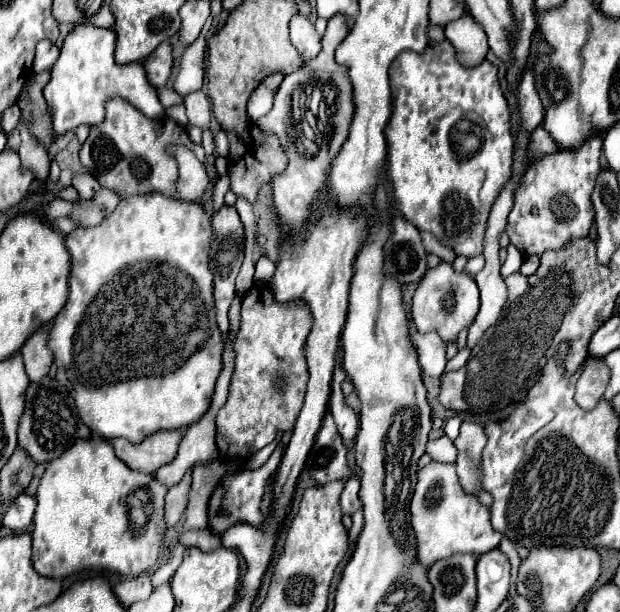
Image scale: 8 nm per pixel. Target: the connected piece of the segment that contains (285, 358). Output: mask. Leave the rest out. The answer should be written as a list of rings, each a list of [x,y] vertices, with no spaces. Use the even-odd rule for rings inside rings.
[[[255,284],[243,296],[241,330],[235,340],[235,372],[231,376],[227,404],[217,414],[217,448],[223,456],[253,456],[275,440],[277,430],[293,430],[309,378],[305,340],[311,324],[311,310],[303,300],[279,304],[267,284]],[[273,376],[283,376],[287,386],[275,392]]]

